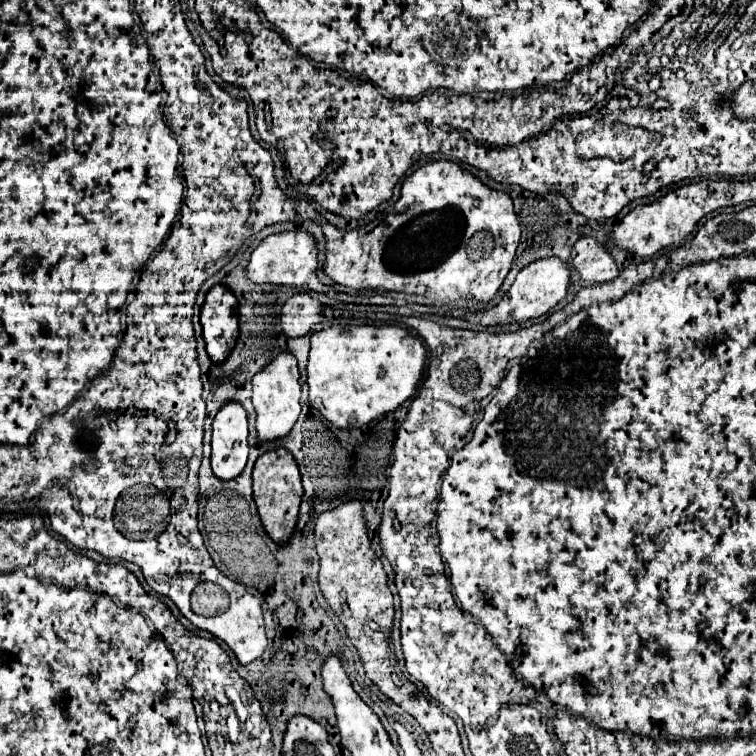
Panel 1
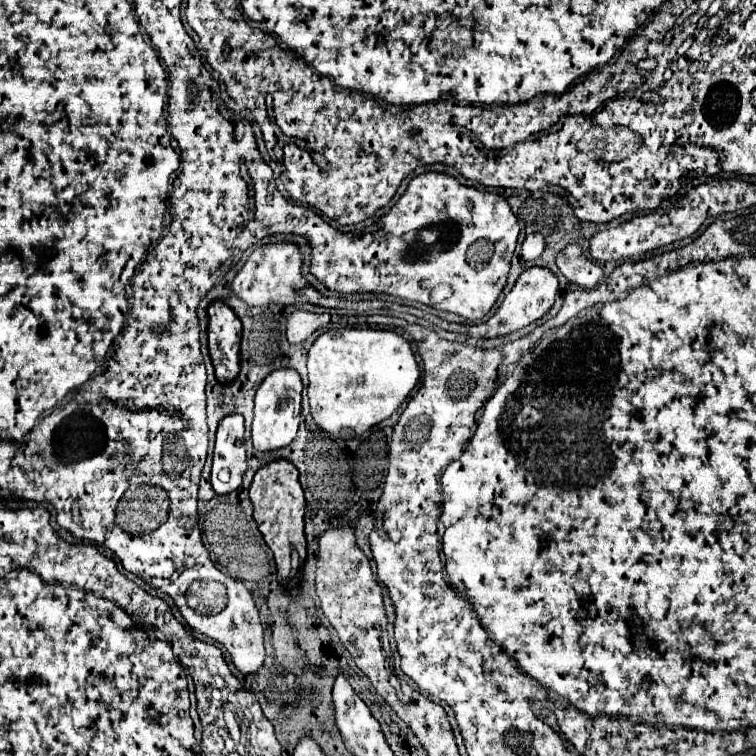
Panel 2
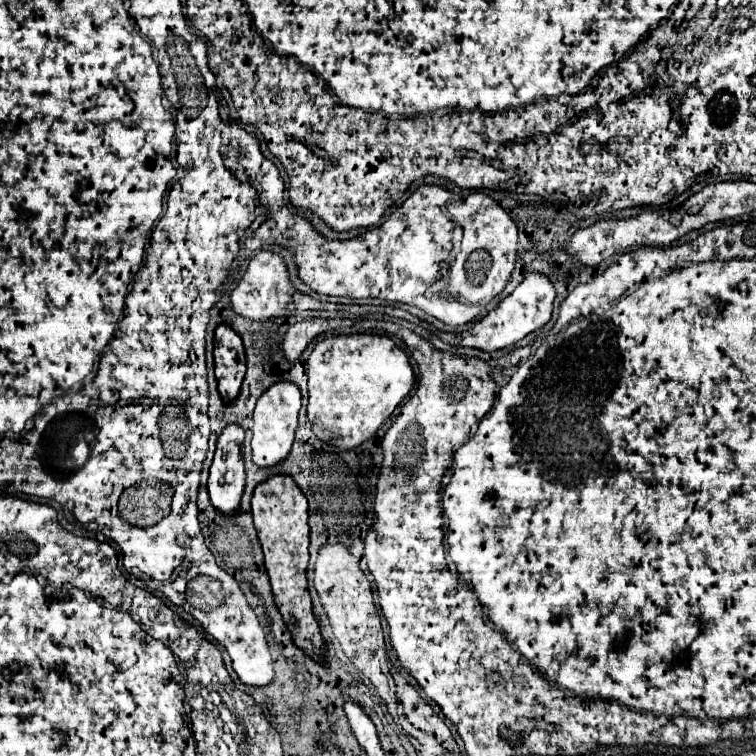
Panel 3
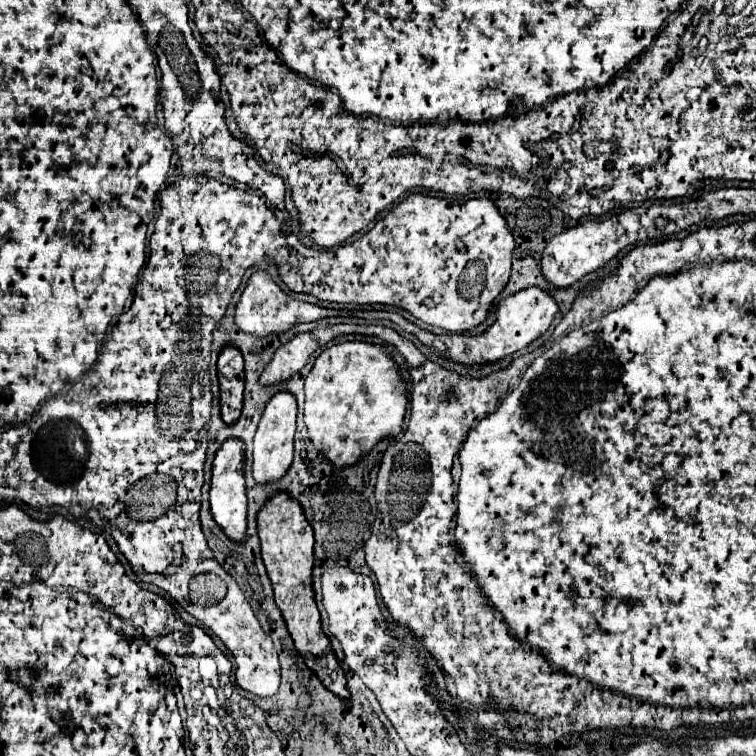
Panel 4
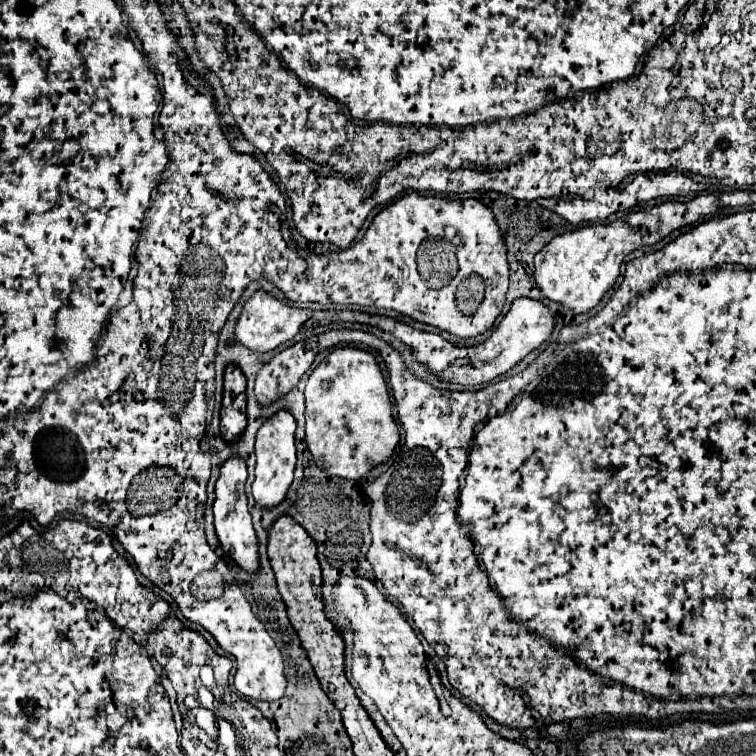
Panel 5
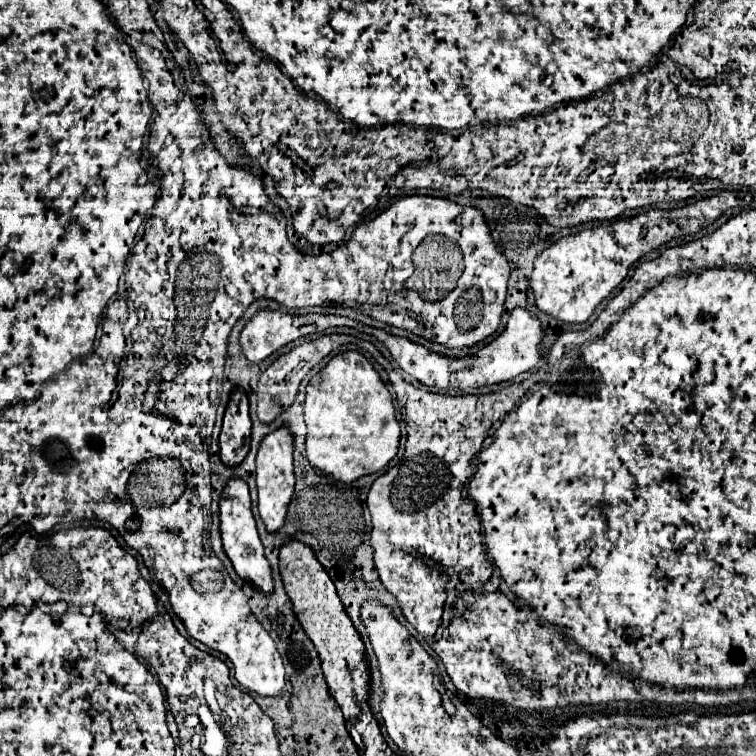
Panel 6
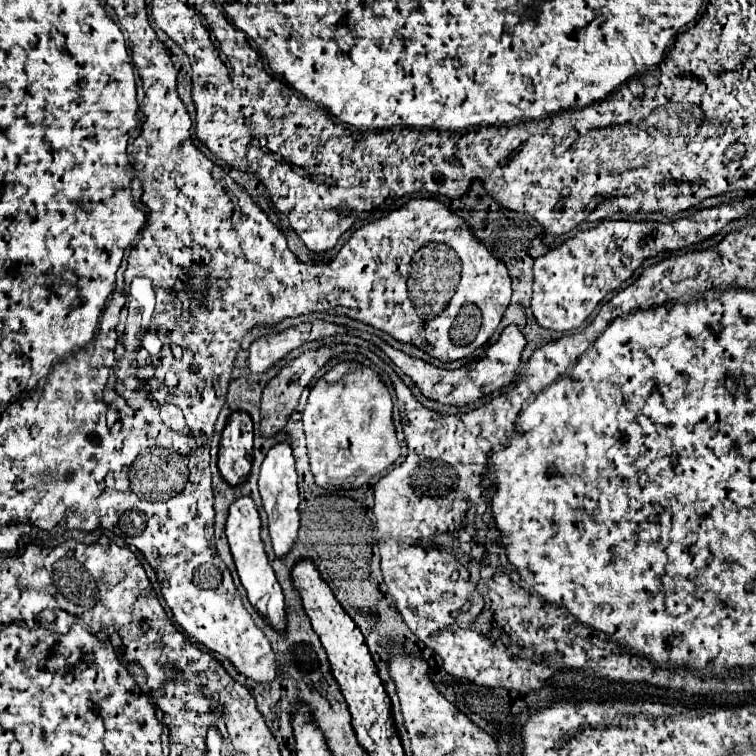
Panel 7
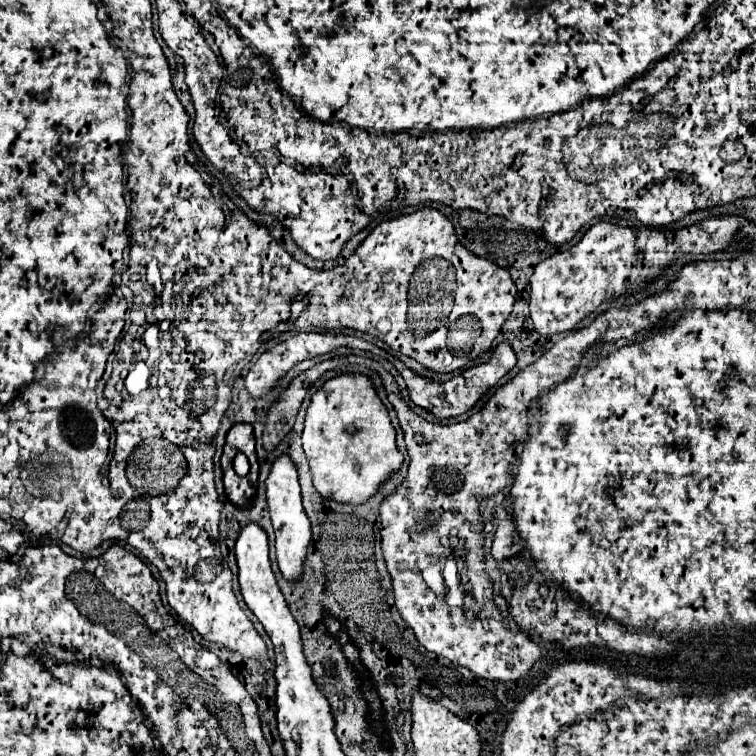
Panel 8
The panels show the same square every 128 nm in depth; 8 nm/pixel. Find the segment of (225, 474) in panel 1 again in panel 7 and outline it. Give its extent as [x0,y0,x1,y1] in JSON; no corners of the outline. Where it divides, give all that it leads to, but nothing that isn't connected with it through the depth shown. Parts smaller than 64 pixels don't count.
[226,496,286,632]

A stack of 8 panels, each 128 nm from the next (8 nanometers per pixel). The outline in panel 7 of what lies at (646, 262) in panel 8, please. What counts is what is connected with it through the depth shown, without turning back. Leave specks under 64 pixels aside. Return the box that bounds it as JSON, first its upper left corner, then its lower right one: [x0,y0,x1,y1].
[531,200,748,332]

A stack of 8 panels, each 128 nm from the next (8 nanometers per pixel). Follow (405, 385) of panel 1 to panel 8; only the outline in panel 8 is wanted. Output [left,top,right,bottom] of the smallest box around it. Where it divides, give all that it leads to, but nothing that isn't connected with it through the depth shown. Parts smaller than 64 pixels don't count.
[302,374,402,504]

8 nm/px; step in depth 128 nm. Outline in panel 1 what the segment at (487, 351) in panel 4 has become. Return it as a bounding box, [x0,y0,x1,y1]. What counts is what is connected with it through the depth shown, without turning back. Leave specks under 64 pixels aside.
[480,256,570,326]

